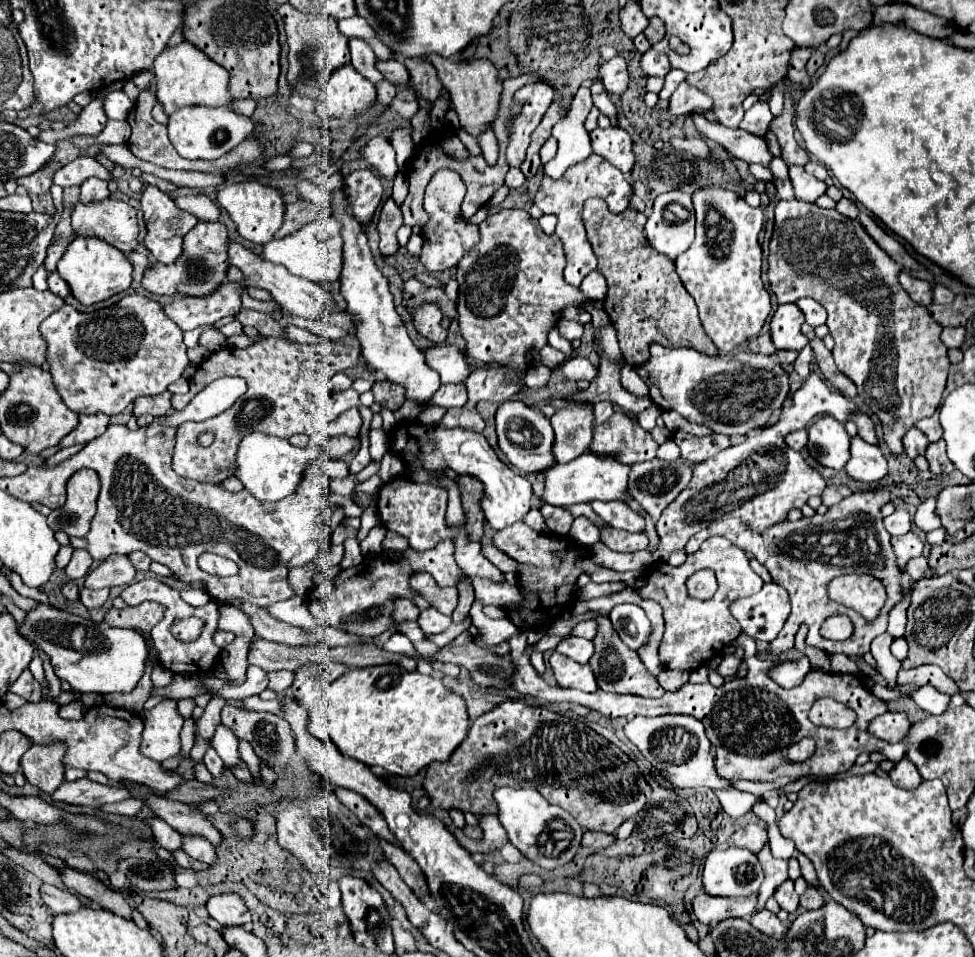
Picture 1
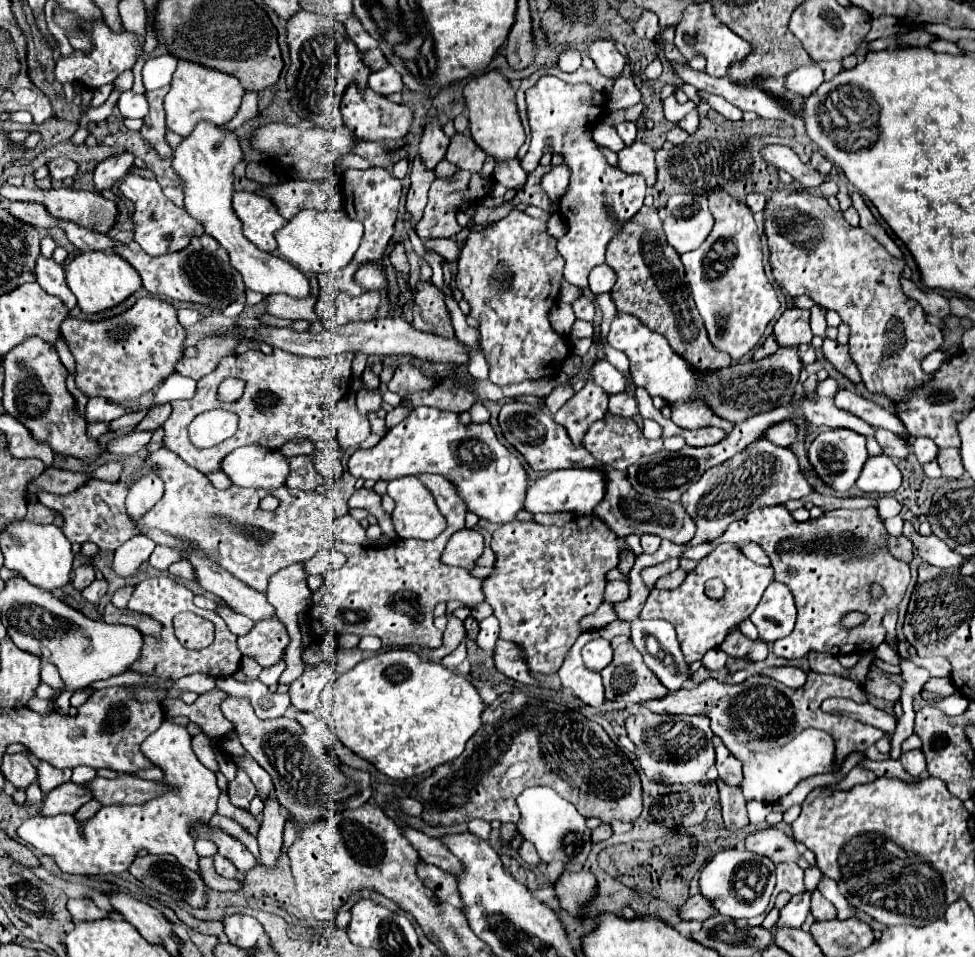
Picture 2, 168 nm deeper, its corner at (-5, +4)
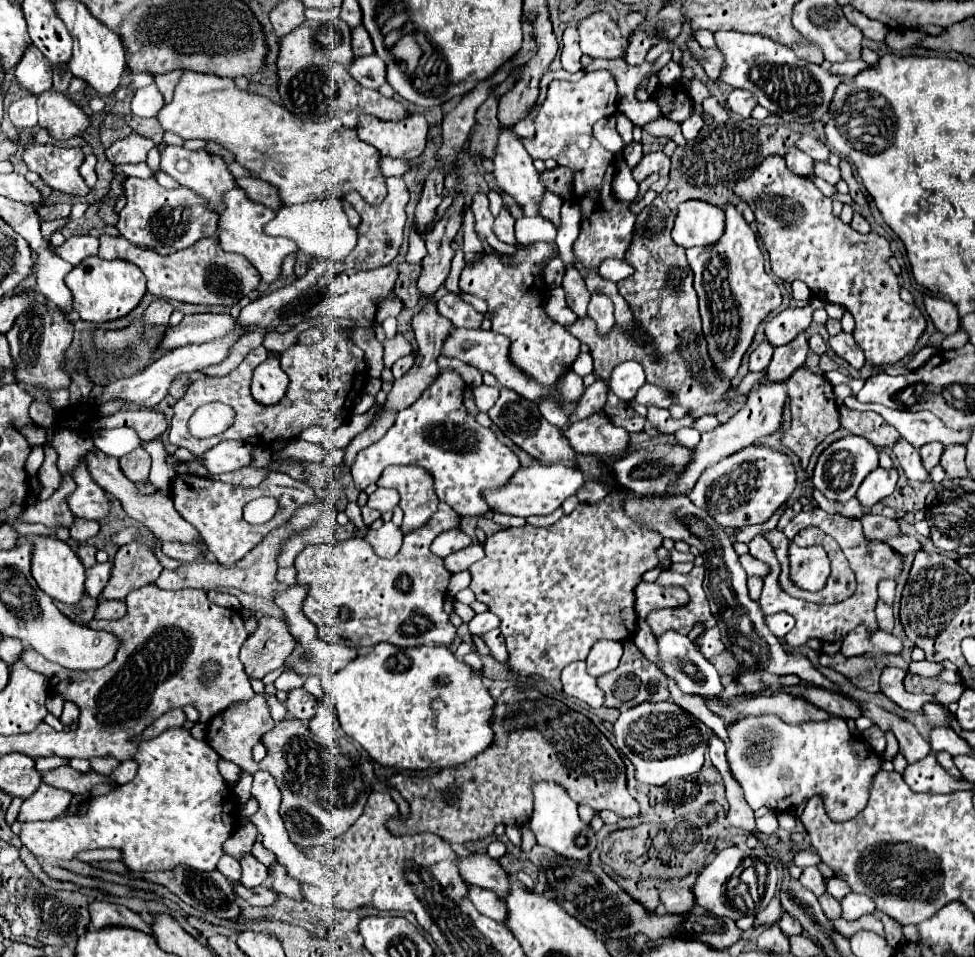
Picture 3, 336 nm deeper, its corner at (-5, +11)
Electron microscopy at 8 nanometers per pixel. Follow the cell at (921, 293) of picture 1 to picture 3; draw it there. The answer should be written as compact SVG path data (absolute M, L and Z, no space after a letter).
M923 295L923 303L925 303L925 309L939 331L943 331L945 335L953 335L957 331L959 315L957 315L955 303L935 297L935 295Z

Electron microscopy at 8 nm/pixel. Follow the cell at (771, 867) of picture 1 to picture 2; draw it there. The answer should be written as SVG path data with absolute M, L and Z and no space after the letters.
M777 864L775 894L783 892L783 890L787 890L791 894L807 892L807 888L803 884L803 870L797 864Z

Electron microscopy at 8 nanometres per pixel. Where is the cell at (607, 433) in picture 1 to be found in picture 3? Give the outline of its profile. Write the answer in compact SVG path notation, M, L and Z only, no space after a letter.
M605 413L569 425L563 435L571 441L577 453L623 457L631 447L629 433L623 427L613 425Z

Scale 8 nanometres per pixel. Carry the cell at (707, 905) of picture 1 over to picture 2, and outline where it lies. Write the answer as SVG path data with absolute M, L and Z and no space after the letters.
M695 894L695 896L687 898L687 902L683 906L677 908L677 914L683 920L699 920L699 922L703 922L703 920L715 916L717 912L715 912L715 908L711 906L709 900L705 900L701 894Z

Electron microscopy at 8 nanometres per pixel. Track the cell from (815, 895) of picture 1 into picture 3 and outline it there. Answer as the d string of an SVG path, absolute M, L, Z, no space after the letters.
M823 893L823 895L819 897L819 903L821 903L821 909L823 909L825 917L829 917L829 919L841 917L841 905L839 905L839 901L837 901L833 895Z

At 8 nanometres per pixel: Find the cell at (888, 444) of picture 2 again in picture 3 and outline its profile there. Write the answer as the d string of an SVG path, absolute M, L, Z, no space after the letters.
M899 439L899 441L895 441L895 445L891 447L891 451L893 451L893 455L899 459L899 465L903 467L903 471L905 471L905 475L907 475L909 479L925 481L925 479L929 477L929 475L927 475L927 469L921 465L919 451L917 451L911 443Z

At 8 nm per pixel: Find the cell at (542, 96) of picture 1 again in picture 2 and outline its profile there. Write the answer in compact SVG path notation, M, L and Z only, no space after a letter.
M543 76L527 90L531 148L521 160L521 166L525 172L531 172L547 152L561 154L563 162L569 166L569 188L559 204L559 212L565 216L569 230L559 240L557 250L565 260L565 280L581 290L587 288L589 272L605 262L605 248L611 238L621 232L625 220L631 220L641 210L647 188L643 176L625 174L623 170L613 168L589 136L591 126L601 120L599 104L605 102L607 96L591 84L565 84L555 76Z

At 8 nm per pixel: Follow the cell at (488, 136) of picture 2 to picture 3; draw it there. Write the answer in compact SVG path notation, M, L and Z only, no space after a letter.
M499 129L499 137L497 137L495 153L493 153L493 165L495 165L493 173L495 173L499 189L515 197L515 201L523 207L523 215L527 217L537 215L537 201L541 199L545 187L539 181L539 171L533 167L533 159L529 157L529 153L525 153L523 143L515 135L513 129Z

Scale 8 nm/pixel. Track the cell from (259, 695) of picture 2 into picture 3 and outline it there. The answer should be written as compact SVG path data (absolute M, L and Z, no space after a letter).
M261 693L263 697L265 697L265 701L267 701L267 707L271 709L271 717L275 719L275 721L281 721L281 719L285 719L287 717L287 709L285 709L285 703L283 701L279 701L275 695L269 695L269 693Z

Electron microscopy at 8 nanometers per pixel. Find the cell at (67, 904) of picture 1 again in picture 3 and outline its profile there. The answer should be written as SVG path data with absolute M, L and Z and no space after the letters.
M93 899L89 903L89 915L91 915L91 923L95 929L107 927L107 925L123 925L123 927L133 927L133 929L151 933L149 925L143 923L137 913L133 913L131 909L127 909L123 905Z

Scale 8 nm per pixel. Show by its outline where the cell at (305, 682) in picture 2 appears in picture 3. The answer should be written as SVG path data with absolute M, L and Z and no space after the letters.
M303 687L291 689L289 695L287 695L287 711L289 711L289 715L295 717L295 719L301 719L303 723L307 723L315 715L317 707L319 707L317 699L311 693L307 693Z

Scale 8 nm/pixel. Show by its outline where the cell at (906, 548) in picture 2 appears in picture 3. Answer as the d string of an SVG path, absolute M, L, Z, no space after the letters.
M865 515L861 519L863 525L863 533L865 539L871 543L881 541L885 543L889 537L895 537L901 533L901 527L897 523L897 519L889 519L889 517L881 517L881 515Z

